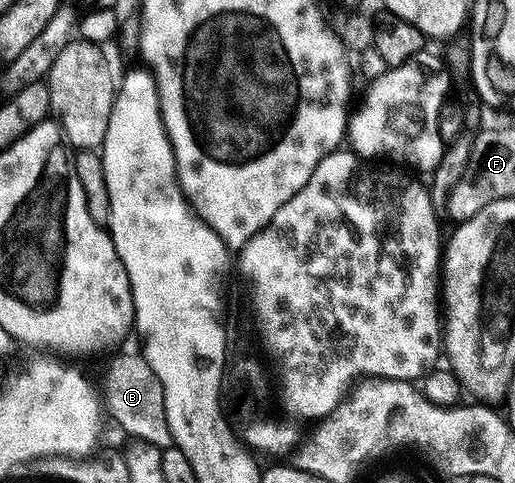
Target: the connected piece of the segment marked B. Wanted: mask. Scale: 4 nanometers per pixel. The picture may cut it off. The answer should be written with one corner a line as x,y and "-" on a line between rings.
125,353
112,361
105,377
103,397
108,416
113,417
129,435
128,438
148,442
161,450
174,444
168,420
165,419
164,388
142,354

